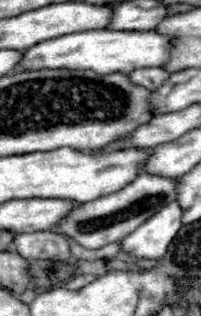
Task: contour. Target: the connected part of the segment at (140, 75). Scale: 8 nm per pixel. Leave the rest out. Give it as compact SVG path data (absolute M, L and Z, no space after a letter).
M148 67L148 69L136 69L130 75L130 81L134 85L146 87L146 89L156 89L158 85L162 85L162 81L166 81L166 77L170 77L170 73L162 67Z

